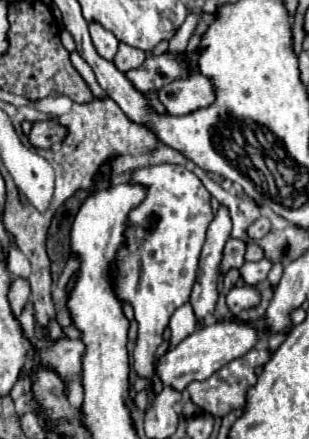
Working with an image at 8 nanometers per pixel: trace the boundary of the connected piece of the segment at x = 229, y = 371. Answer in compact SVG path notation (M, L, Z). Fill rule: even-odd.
M252 349L252 351L246 353L244 359L246 359L246 365L242 363L242 359L234 359L230 363L226 363L226 367L222 367L222 371L216 371L210 379L190 383L190 387L186 387L186 389L192 397L192 403L200 409L206 409L206 411L214 413L214 415L226 415L234 409L242 409L244 403L246 403L248 387L252 387L256 383L254 367L264 365L270 359L270 353L266 349Z

